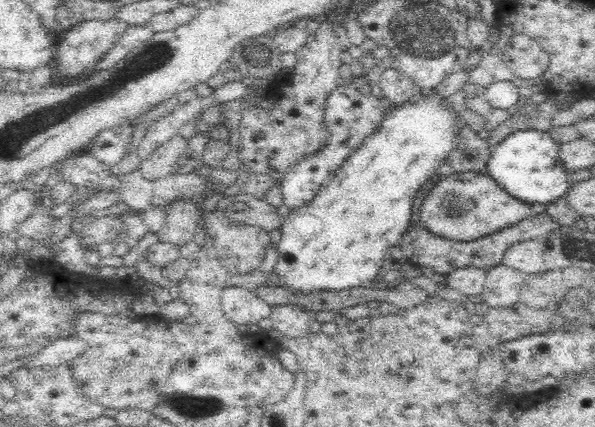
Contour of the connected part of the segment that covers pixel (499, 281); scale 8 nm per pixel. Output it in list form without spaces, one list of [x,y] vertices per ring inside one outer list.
[[[504,264],[492,266],[486,271],[486,281],[481,296],[490,308],[510,308],[518,303],[525,273]]]

